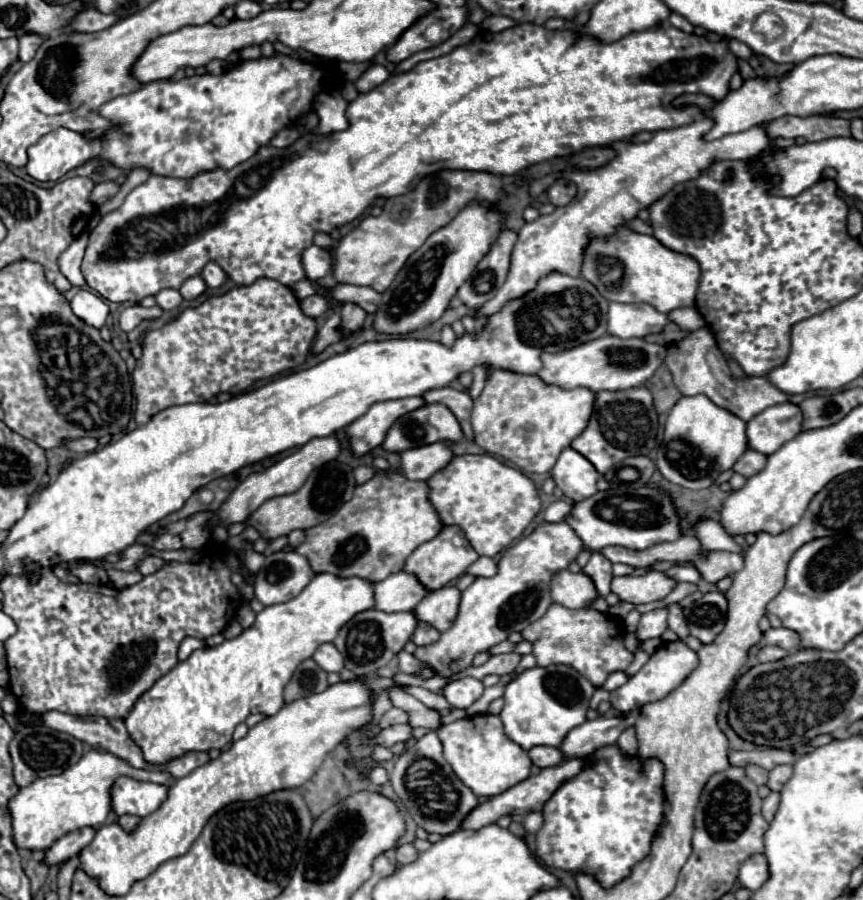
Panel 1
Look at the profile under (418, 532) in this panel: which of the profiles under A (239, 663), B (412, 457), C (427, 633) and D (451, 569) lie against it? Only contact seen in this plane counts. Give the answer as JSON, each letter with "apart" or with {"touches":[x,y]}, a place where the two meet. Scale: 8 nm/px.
{"A":{"touches":[346,576]},"B":{"touches":[411,479]},"C":"apart","D":{"touches":[419,545]}}

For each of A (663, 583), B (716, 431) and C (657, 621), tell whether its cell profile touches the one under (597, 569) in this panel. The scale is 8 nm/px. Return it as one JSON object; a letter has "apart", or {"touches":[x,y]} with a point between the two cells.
{"A":{"touches":[610,584]},"B":"apart","C":"apart"}

